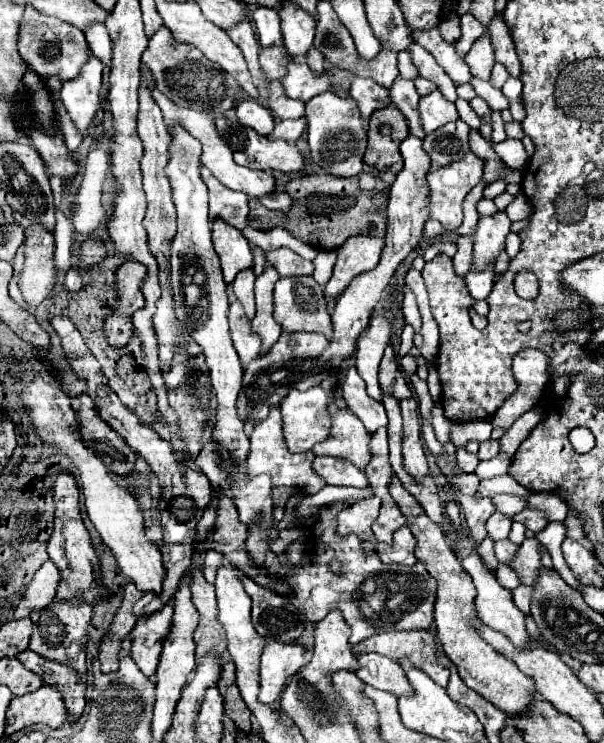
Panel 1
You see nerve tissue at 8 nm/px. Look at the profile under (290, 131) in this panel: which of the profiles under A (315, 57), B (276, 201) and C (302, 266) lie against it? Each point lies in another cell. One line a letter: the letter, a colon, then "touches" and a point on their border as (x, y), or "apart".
A: apart
B: apart
C: apart

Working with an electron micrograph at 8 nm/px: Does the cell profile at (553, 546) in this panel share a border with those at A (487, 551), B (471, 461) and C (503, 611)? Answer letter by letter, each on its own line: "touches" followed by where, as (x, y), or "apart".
A: apart
B: apart
C: apart

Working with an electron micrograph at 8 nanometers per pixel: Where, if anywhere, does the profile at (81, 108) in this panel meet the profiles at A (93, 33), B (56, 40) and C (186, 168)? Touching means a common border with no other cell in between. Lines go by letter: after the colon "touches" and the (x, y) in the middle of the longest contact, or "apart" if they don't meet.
A: touches (96, 57)
B: touches (79, 71)
C: apart

